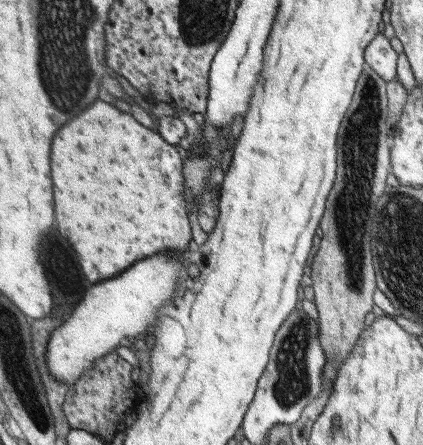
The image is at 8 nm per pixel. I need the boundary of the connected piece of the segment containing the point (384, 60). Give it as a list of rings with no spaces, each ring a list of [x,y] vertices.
[[[376,35],[364,50],[367,65],[384,81],[395,80],[396,59],[397,54],[391,49],[389,40],[384,35]]]

